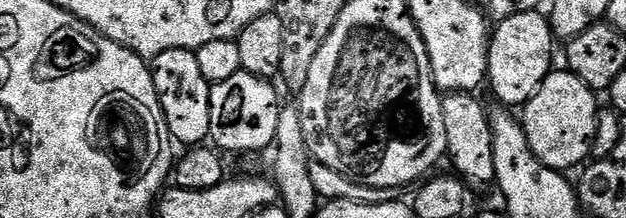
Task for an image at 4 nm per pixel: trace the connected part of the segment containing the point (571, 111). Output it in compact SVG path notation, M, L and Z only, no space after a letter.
M555 69L542 81L542 87L521 111L520 121L537 158L548 168L570 172L573 166L581 167L591 157L590 145L594 142L600 103L584 80L571 74L569 69L561 69Z

